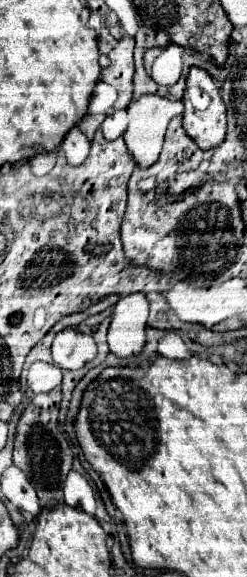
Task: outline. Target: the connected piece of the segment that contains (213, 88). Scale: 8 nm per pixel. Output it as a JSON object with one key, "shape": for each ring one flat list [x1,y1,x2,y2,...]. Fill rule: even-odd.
{"shape":[[192,67,186,79,186,93,184,93,184,121,182,127,186,131,186,135,202,149,214,149,218,147,224,139,226,139,226,105,220,99,220,87,218,83,204,71,198,67],[192,95,200,95,200,103,192,101]]}

